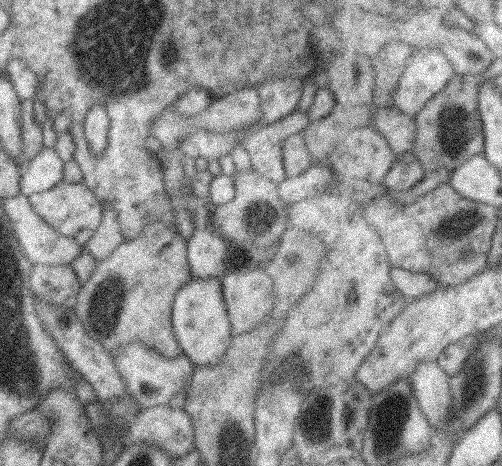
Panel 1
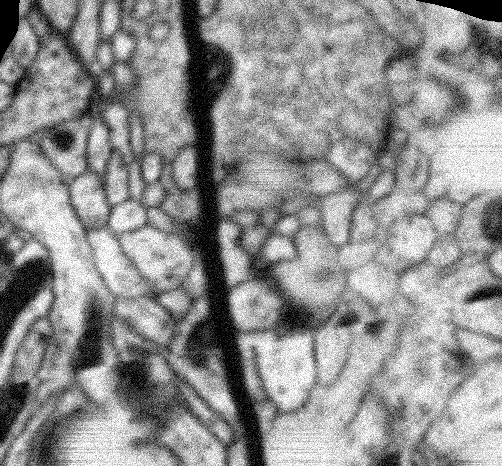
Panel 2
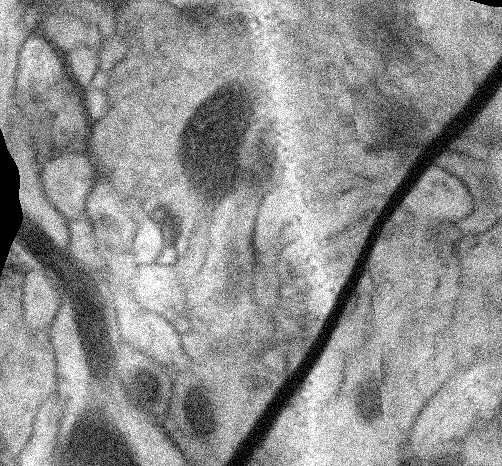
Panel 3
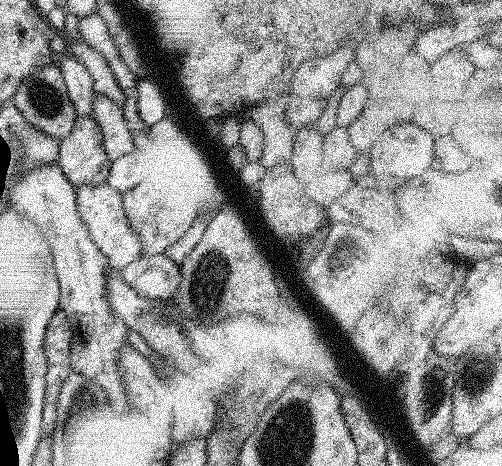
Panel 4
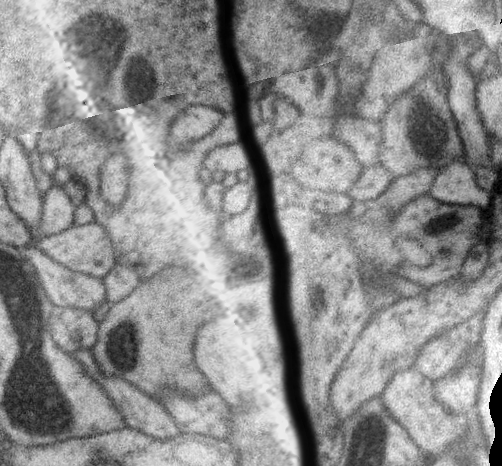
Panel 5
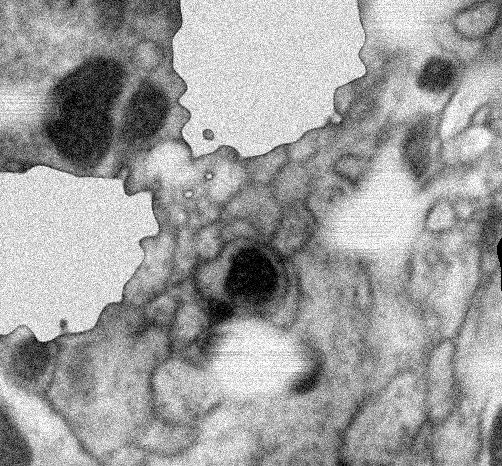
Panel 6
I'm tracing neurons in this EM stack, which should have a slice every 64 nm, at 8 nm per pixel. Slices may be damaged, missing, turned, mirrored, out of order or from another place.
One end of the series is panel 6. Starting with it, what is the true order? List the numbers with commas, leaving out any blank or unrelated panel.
6, 3, 5, 1, 2, 4

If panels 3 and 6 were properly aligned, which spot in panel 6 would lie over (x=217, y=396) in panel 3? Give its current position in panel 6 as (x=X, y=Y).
(x=100, y=350)

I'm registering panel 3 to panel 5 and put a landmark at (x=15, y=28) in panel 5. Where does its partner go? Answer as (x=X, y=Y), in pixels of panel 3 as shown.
(x=144, y=68)

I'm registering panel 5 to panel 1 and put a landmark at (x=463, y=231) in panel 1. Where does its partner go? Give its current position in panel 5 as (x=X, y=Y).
(x=441, y=233)

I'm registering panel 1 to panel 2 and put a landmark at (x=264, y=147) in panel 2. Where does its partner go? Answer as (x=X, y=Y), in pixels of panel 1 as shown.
(x=204, y=85)

